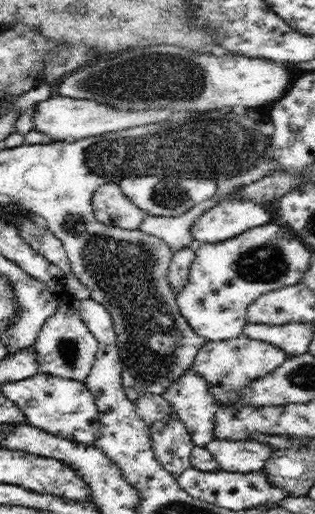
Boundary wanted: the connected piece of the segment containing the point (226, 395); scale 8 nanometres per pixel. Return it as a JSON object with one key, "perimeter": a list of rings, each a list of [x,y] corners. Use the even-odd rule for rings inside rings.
{"perimeter":[[[242,333],[229,340],[205,341],[194,358],[191,368],[207,381],[209,392],[216,396],[220,406],[235,404],[241,408],[245,404],[242,404],[239,399],[239,392],[251,380],[267,376],[267,373],[279,368],[288,357],[282,348],[269,344],[265,340],[253,340]]]}

